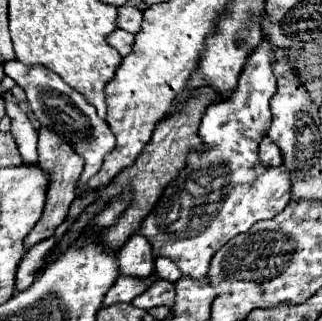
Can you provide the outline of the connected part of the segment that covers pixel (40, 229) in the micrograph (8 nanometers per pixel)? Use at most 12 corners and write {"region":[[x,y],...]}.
{"region":[[38,127],[38,165],[48,173],[44,213],[26,251],[52,237],[76,199],[84,161],[74,147]]}

